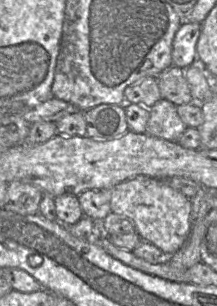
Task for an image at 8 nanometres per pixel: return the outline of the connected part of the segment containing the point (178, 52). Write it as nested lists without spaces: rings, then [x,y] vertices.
[[[183,21],[175,34],[172,48],[172,64],[179,68],[188,68],[197,59],[197,41],[201,33],[201,23]]]

